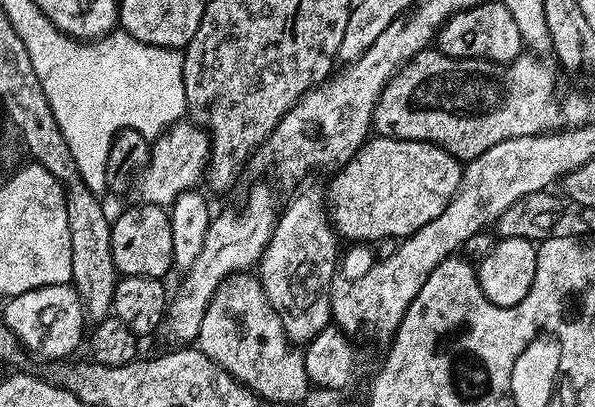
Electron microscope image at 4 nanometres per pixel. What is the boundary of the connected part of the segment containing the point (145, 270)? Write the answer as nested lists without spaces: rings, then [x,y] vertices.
[[[149,202],[135,204],[129,210],[121,212],[112,222],[110,236],[110,252],[114,256],[117,275],[150,276],[163,279],[168,269],[173,269],[172,252],[174,250],[171,235],[171,220],[169,211],[162,206],[155,206]]]

